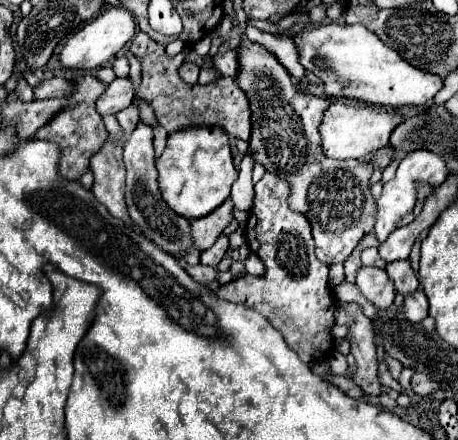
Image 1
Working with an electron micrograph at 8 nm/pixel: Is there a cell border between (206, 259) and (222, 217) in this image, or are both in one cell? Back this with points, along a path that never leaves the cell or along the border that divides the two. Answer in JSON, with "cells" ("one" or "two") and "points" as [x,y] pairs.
{"cells":"two","points":[[201,252],[206,251],[207,249],[209,249],[209,247],[212,247],[217,242],[217,239],[223,234]]}

